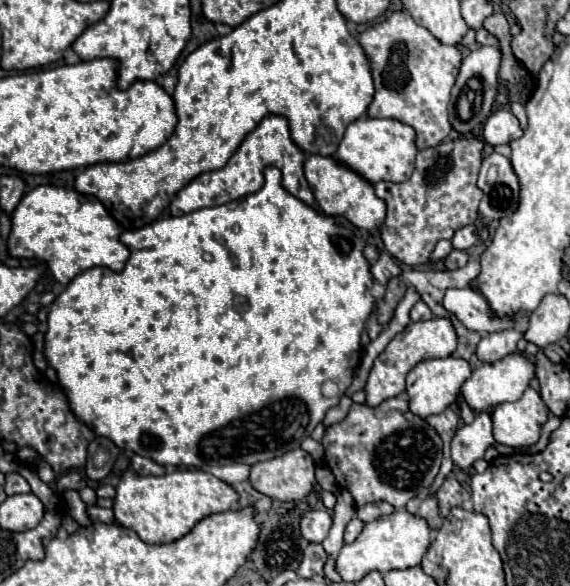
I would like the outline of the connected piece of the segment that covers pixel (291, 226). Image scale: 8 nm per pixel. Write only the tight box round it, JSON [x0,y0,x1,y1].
[44,167,374,467]

